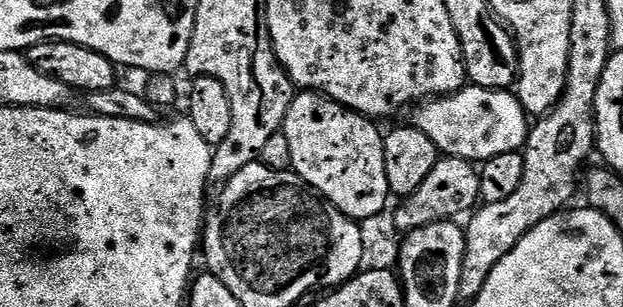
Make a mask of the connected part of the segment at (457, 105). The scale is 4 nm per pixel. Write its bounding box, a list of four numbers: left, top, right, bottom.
[409,85,532,164]

